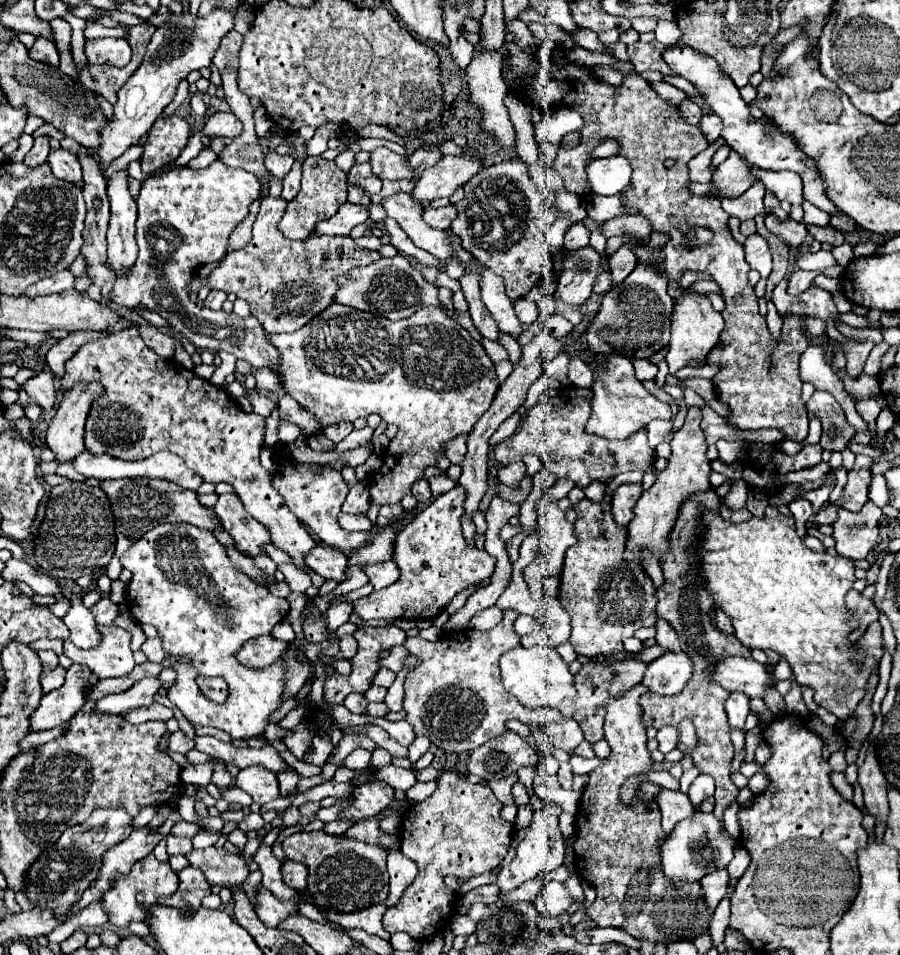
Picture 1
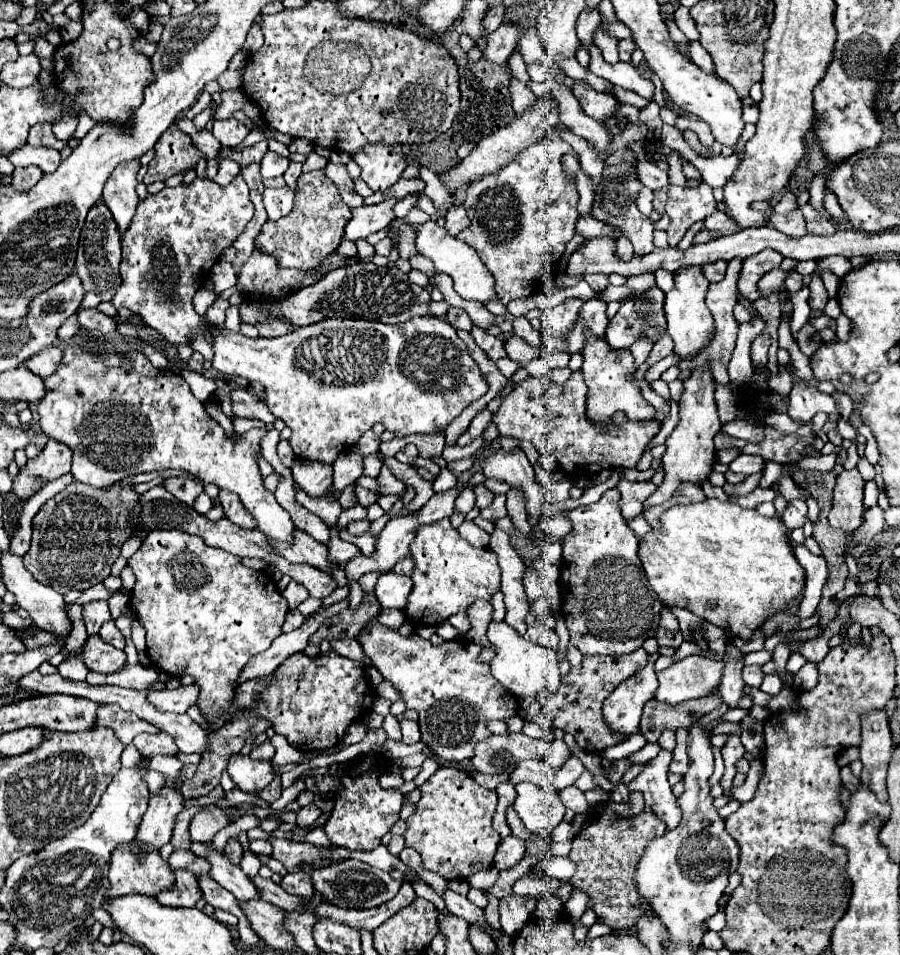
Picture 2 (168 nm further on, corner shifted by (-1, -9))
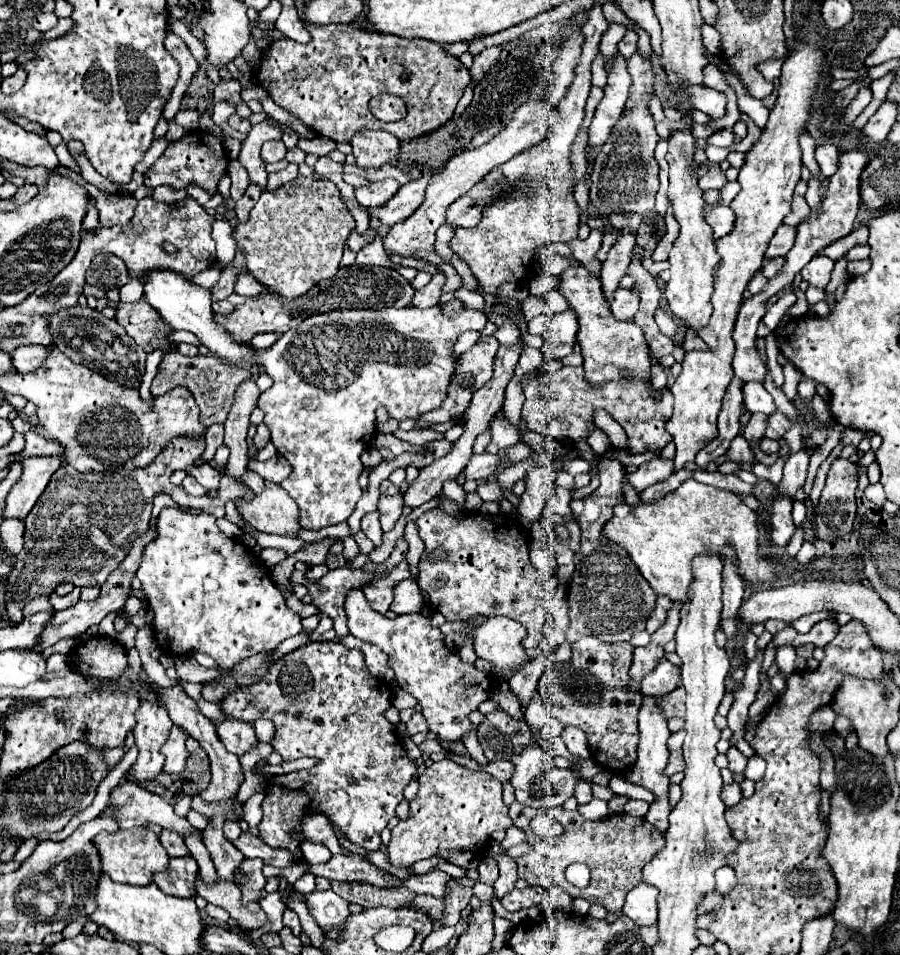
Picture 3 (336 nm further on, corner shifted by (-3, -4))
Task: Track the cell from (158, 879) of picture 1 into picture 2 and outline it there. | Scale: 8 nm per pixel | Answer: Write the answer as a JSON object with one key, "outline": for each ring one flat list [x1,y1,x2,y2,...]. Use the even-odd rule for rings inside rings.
{"outline":[[132,843,118,845,116,847,116,853,112,853,110,873,108,873,110,887,106,889,106,899,130,895,130,893,140,893,140,895,156,897,162,889,168,889,168,887,174,885,174,871,160,857,160,851,158,849,146,849,146,853,140,855,140,857,136,857,136,853,132,853,130,849,132,849]]}

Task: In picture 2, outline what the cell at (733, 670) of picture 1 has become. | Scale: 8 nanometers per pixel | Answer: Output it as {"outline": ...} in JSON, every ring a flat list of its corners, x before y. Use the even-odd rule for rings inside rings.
{"outline":[[700,655,676,661,674,665,658,673,660,687,656,689,654,699,678,705,688,699,712,695,718,691,722,667,722,661,714,661]]}

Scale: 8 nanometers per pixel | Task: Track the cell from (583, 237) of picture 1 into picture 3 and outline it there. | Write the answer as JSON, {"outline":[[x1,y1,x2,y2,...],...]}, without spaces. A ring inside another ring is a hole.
{"outline":[[570,266,562,272,560,280,560,294,568,300,568,304,578,314,578,344,582,348,584,356,584,370,586,380,590,386,598,388,610,380,622,380,622,378,636,378,636,380,650,380,650,356,648,356,648,344,644,340,642,328,634,322,620,322,612,316,610,306,604,300,600,280,590,276,586,268,582,266],[622,370,628,372,628,376,622,374]]}

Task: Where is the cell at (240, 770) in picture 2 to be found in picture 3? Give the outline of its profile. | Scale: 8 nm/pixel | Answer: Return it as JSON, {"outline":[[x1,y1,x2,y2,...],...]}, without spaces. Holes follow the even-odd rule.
{"outline":[[226,716,226,722,216,724,216,728,218,728,218,738,224,742,228,752,236,756,244,756,258,744,254,726,248,722,240,722,240,720]]}

